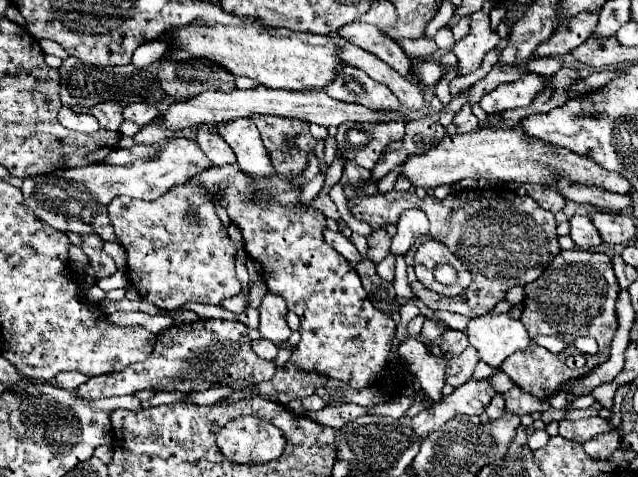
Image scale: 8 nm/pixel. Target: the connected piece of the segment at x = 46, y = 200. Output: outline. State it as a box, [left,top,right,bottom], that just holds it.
[22,138,210,240]

